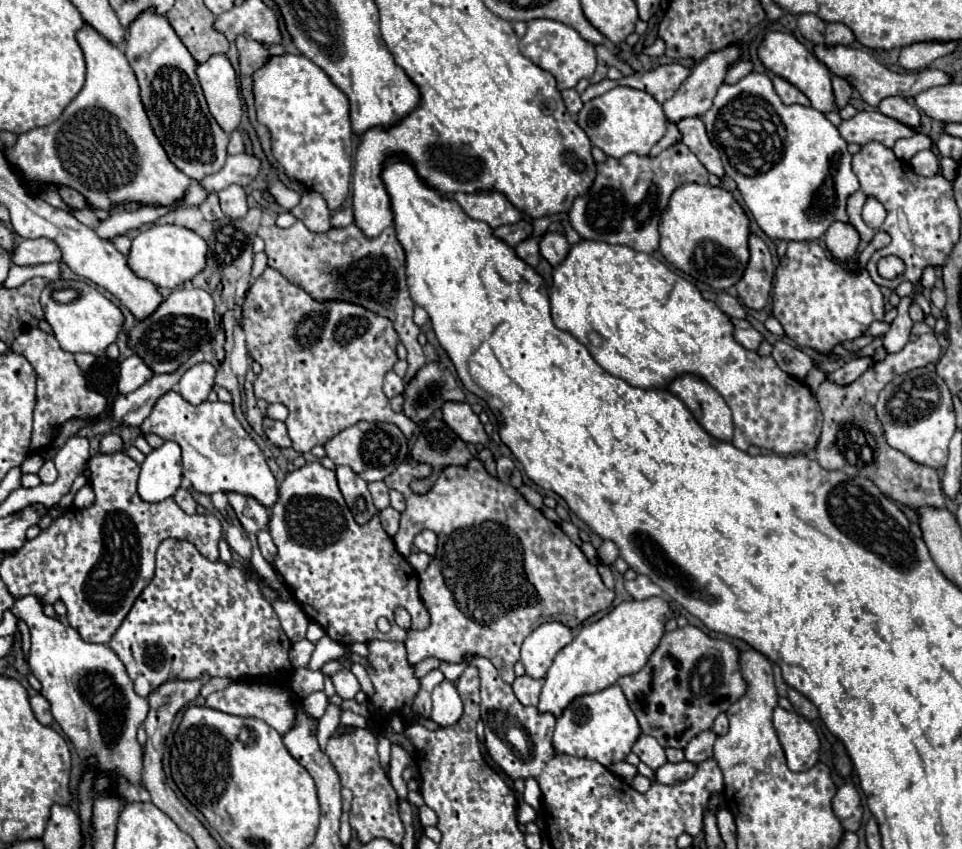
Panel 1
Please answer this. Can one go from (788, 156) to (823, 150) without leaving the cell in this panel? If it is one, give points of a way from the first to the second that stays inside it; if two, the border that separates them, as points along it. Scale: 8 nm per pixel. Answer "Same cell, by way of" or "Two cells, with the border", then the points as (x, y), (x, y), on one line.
Same cell, by way of (804, 152)

